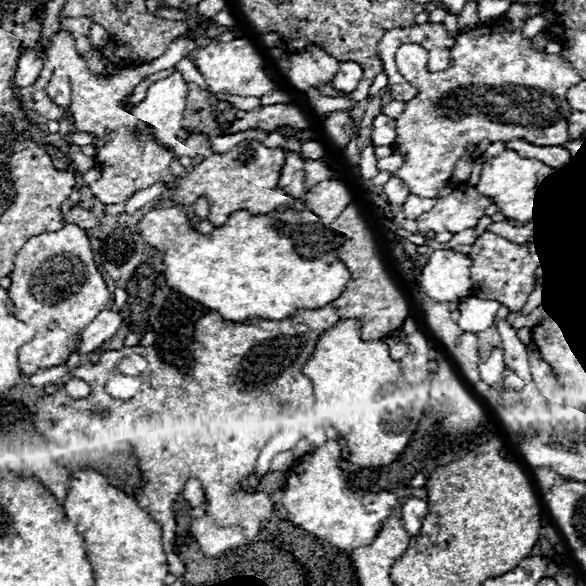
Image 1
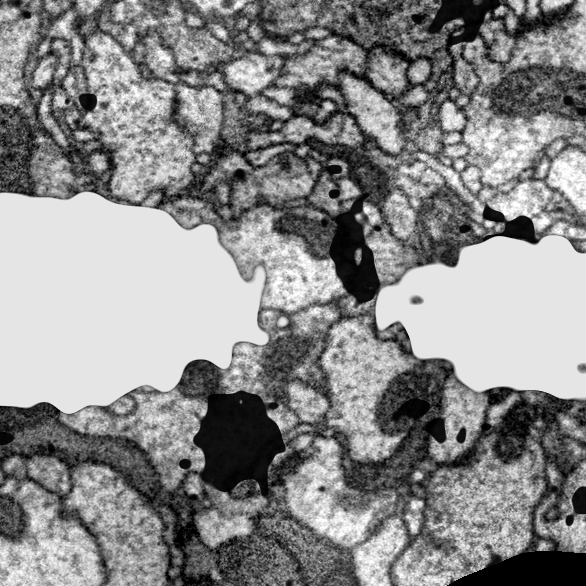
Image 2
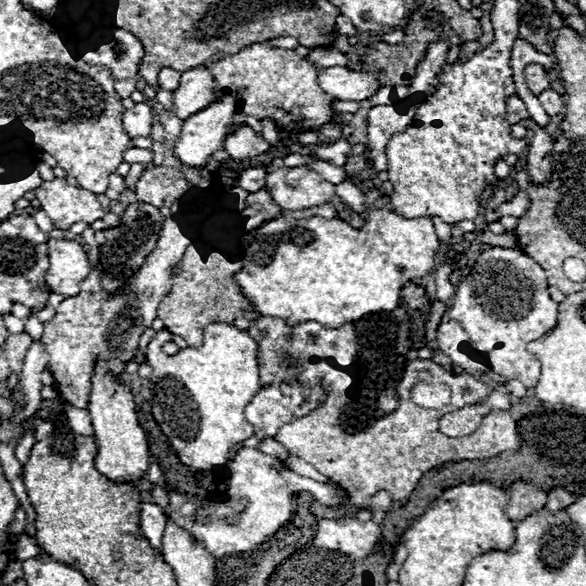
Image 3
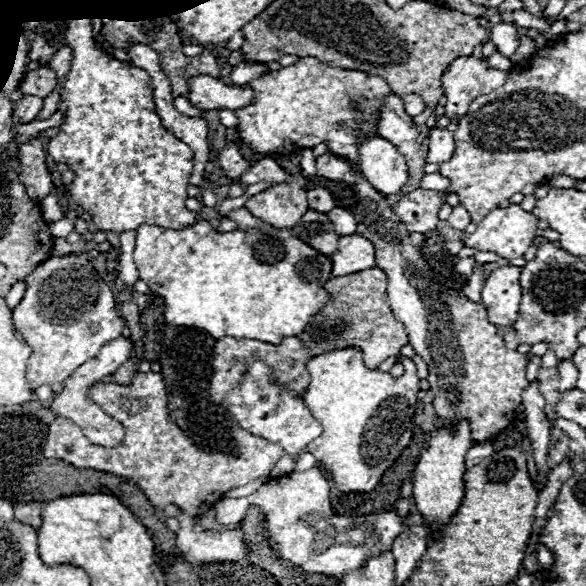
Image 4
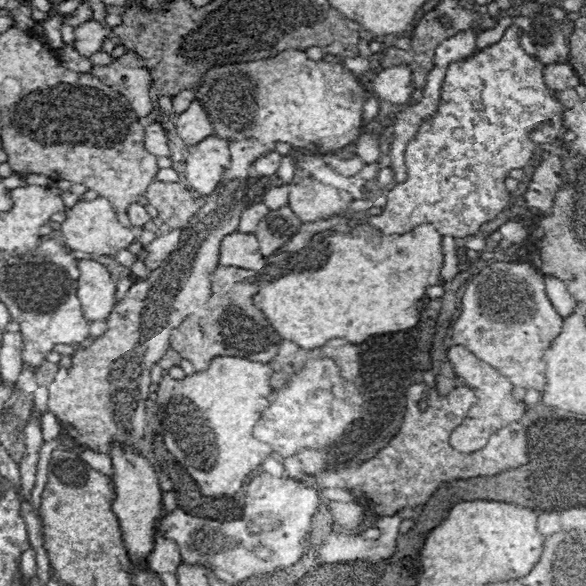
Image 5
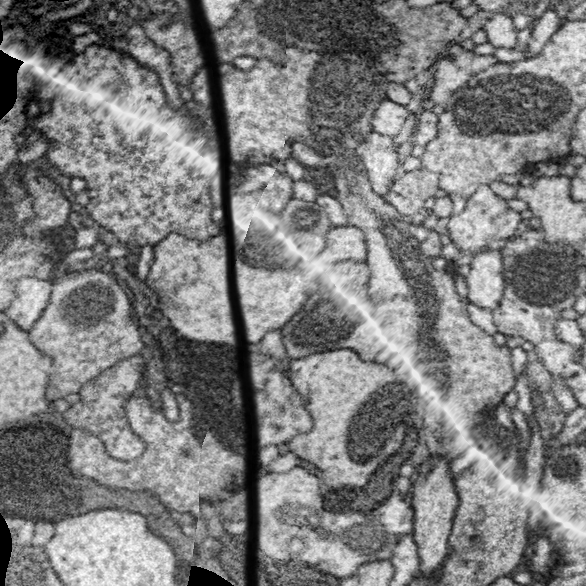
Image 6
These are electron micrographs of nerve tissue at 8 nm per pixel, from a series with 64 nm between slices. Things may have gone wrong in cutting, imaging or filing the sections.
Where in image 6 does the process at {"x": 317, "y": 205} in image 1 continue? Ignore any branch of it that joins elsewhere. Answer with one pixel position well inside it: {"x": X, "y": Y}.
{"x": 344, "y": 245}

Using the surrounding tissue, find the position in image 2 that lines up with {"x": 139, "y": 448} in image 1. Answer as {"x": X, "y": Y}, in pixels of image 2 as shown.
{"x": 142, "y": 446}

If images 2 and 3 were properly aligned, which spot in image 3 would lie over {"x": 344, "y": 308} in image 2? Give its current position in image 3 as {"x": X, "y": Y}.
{"x": 236, "y": 317}

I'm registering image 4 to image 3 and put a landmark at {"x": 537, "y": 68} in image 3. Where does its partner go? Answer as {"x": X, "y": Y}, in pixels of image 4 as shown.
{"x": 44, "y": 73}

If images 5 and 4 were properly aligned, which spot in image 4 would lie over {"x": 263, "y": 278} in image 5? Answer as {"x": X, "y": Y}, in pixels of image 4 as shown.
{"x": 311, "y": 273}

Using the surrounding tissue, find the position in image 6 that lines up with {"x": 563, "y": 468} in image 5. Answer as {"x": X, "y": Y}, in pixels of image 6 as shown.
{"x": 28, "y": 477}

